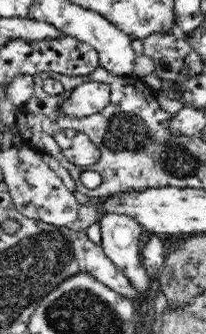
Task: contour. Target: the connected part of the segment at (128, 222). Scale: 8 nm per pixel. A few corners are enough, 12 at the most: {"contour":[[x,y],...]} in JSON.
{"contour":[[102,214],[101,246],[134,291],[150,296],[140,221]]}

